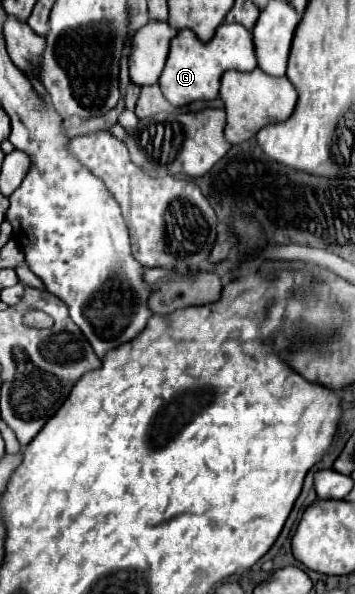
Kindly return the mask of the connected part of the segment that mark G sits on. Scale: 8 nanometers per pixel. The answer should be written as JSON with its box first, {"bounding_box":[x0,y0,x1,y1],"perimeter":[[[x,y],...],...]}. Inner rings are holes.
{"bounding_box":[159,22,257,106],"perimeter":[[[223,22],[215,36],[209,42],[201,42],[193,30],[179,30],[177,36],[171,40],[171,50],[169,50],[169,58],[167,64],[163,68],[163,74],[159,78],[161,84],[161,92],[163,96],[173,104],[173,106],[185,106],[189,102],[195,100],[215,100],[219,96],[219,80],[223,76],[225,70],[241,70],[241,72],[249,72],[253,68],[257,68],[257,56],[255,56],[255,46],[253,46],[253,36],[247,28],[243,28],[241,24],[229,24]]]}

